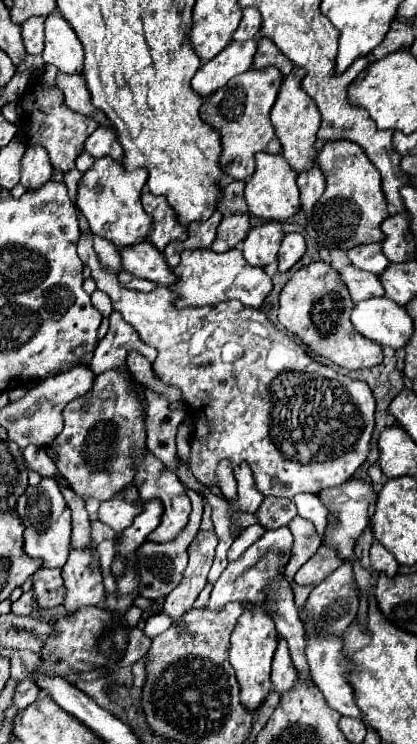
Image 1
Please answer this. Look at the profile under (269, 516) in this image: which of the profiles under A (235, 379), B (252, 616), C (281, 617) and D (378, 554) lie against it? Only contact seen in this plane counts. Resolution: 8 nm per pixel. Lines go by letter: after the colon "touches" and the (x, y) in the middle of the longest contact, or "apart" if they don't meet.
A: touches (278, 496)
B: apart
C: touches (276, 528)
D: apart

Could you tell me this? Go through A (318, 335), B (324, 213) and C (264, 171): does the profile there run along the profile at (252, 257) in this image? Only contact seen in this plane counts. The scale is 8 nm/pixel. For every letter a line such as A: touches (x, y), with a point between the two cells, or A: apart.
A: apart
B: apart
C: touches (274, 220)

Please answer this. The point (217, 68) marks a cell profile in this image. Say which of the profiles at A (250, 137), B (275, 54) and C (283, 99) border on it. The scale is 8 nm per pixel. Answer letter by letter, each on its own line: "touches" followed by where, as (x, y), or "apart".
A: touches (227, 83)
B: touches (254, 52)
C: apart

